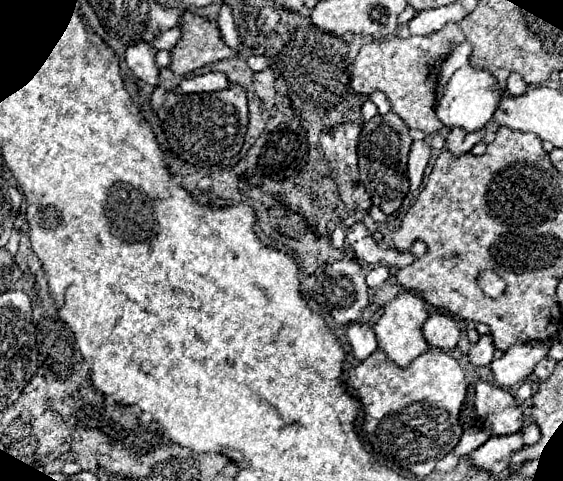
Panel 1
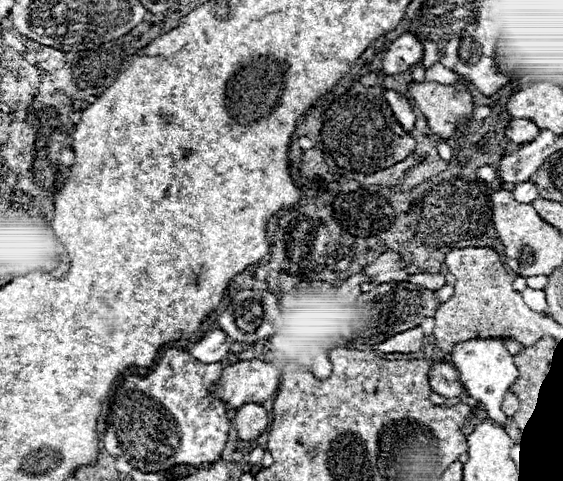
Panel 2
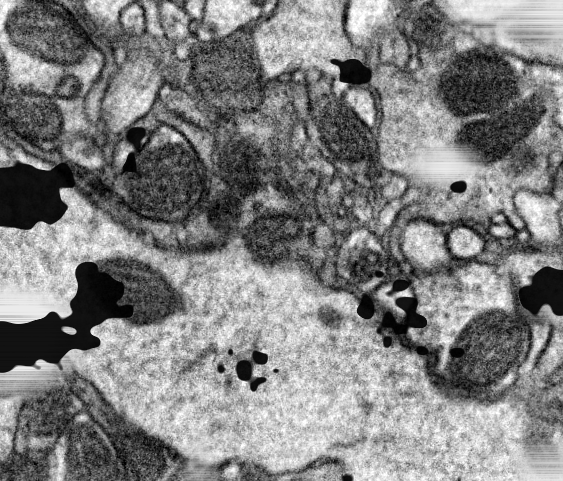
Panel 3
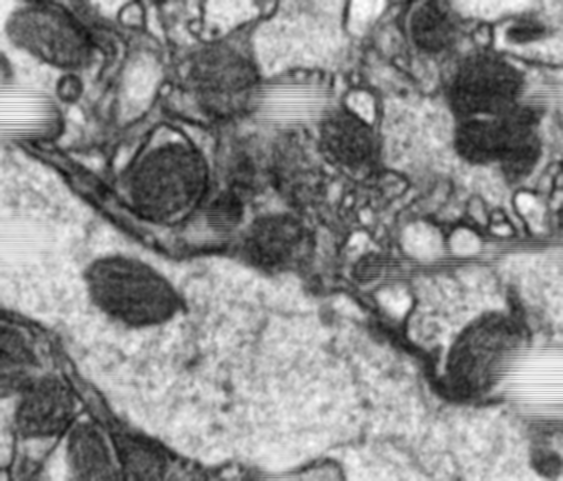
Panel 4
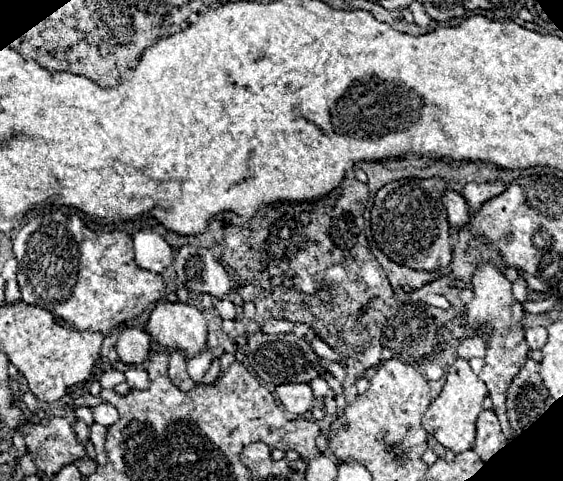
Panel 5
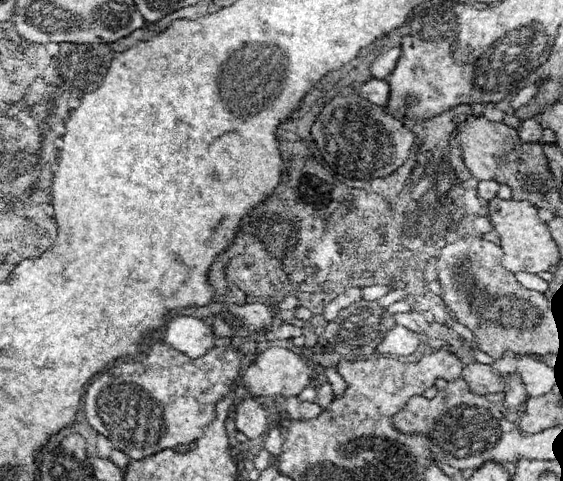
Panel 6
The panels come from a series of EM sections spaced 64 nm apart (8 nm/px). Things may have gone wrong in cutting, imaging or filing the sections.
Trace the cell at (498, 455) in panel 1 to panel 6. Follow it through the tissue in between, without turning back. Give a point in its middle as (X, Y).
(102, 471)

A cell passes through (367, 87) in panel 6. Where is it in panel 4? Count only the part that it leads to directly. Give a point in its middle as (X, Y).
(123, 157)

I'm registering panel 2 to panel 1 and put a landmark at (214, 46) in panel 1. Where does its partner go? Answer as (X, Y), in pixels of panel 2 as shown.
(442, 111)

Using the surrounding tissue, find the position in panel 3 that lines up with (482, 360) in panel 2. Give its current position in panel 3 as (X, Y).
(367, 24)

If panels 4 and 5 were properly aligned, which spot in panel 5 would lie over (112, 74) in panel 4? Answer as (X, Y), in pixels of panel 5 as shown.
(516, 276)

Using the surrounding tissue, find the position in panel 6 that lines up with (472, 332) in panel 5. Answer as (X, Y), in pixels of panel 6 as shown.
(481, 172)

